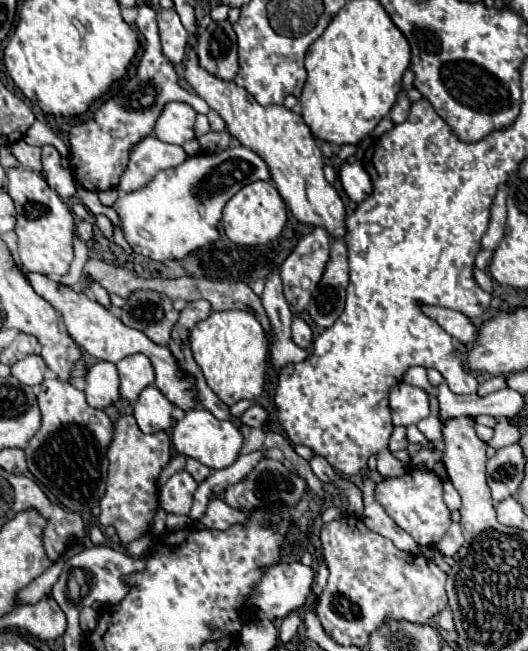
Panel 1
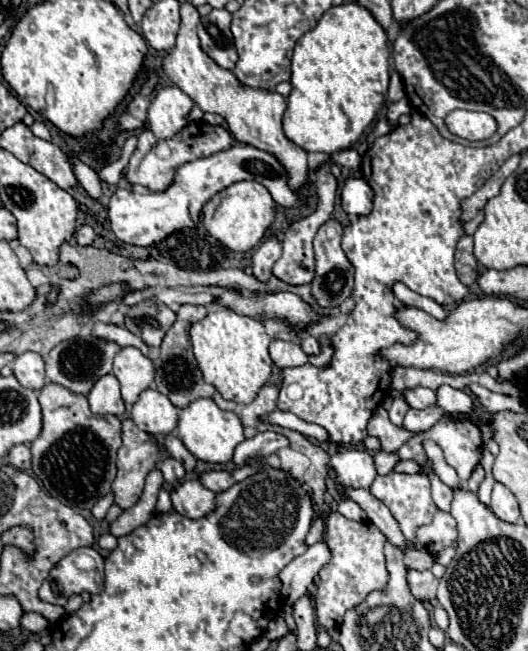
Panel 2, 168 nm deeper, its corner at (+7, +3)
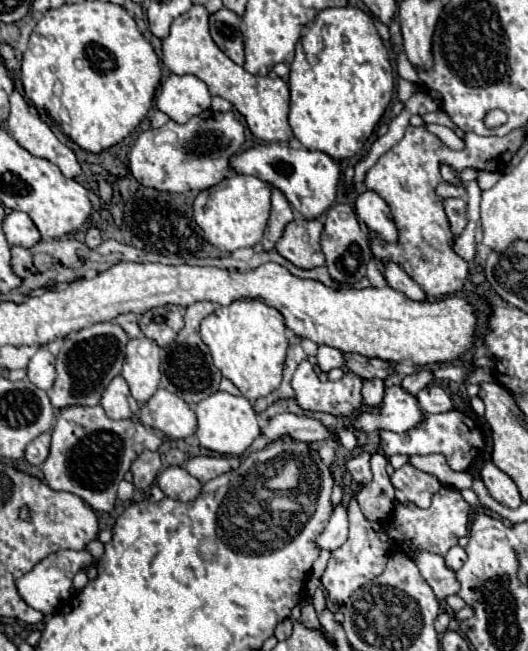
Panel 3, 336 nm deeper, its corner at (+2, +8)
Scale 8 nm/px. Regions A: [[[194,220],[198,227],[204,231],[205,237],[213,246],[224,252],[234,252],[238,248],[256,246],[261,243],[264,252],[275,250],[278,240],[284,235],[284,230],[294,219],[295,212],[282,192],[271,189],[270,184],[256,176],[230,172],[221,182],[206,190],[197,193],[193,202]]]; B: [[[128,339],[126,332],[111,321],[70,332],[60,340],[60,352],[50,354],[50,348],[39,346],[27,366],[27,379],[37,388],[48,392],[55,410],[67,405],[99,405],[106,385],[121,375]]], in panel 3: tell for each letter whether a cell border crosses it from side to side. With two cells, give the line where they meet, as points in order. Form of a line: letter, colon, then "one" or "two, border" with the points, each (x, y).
A: two, border (271, 189), (270, 214), (266, 221), (261, 242)
B: two, border (55, 354), (55, 376), (49, 392)

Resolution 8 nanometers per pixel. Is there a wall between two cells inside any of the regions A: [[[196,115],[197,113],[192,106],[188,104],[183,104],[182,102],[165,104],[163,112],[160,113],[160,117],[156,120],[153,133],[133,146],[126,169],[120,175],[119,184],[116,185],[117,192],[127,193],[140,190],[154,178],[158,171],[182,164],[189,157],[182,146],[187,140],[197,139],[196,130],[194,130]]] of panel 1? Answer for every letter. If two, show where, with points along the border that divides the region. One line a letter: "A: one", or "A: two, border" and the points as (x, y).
A: two, border (152, 134), (161, 141), (181, 146)

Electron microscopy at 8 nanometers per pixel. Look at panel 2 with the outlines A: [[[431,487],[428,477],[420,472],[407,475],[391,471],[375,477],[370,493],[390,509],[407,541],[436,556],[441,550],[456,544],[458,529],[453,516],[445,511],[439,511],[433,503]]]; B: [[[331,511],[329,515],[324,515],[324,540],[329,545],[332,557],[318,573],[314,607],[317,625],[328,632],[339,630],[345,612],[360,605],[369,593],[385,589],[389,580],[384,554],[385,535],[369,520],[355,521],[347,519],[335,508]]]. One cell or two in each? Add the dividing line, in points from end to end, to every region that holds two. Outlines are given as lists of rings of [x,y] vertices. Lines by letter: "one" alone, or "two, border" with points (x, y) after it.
A: two, border (438, 510), (428, 523), (422, 524), (415, 530), (414, 542)
B: one

